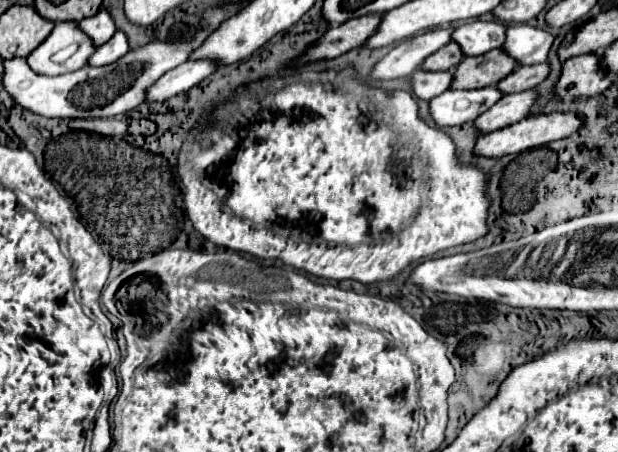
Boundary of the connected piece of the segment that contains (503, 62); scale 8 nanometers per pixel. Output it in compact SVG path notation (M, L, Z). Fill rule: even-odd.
M495 48L487 54L475 58L463 58L457 66L455 80L451 88L471 90L471 88L485 88L501 82L517 68L517 60L511 58L505 50Z

